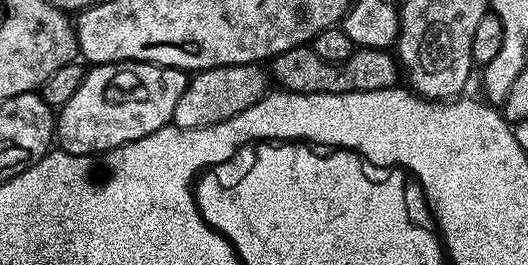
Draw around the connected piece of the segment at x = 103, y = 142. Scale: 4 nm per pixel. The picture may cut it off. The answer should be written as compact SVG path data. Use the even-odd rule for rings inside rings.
M154 63L97 64L84 74L76 93L63 107L59 108L55 120L55 140L57 146L71 155L102 155L130 141L141 140L150 133L167 126L173 117L174 109L188 85L187 72L177 67L158 66Z

